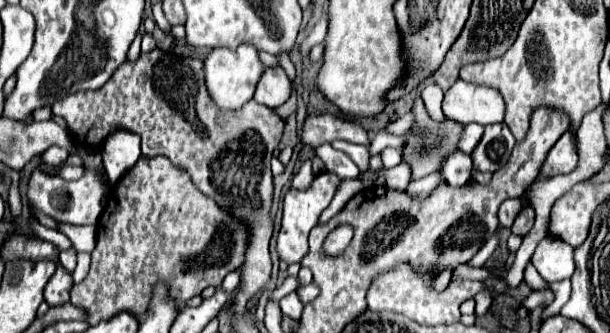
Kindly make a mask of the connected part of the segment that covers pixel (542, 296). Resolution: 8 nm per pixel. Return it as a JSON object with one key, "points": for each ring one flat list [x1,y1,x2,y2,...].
{"points":[[533,291,525,301,523,301,523,307,527,307,527,309,535,309,537,305,541,305,541,303,545,303,545,301,553,301,553,295,549,293,549,291]]}

